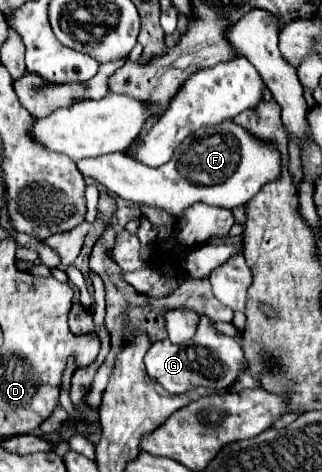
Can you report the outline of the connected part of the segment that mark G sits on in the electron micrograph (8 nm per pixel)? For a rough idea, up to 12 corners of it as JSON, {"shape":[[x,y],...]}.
{"shape":[[201,318],[195,338],[153,342],[149,376],[171,394],[225,392],[243,348]]}

